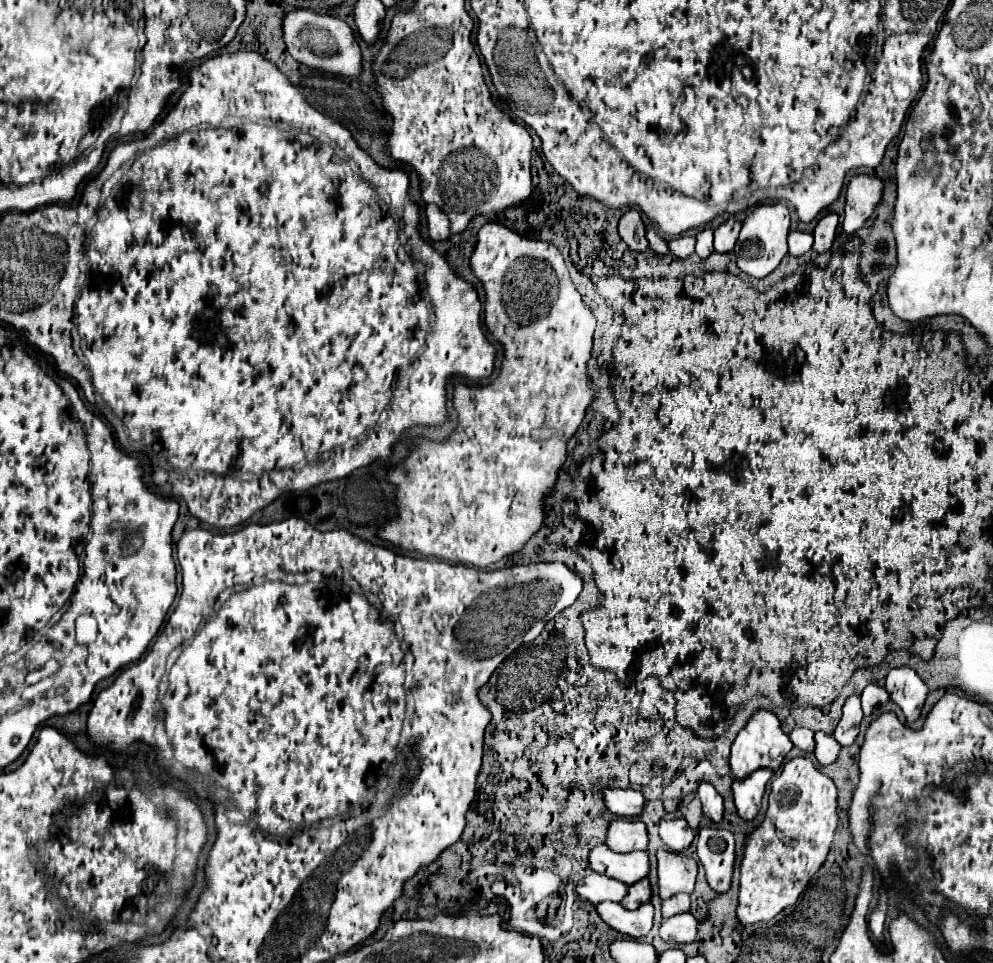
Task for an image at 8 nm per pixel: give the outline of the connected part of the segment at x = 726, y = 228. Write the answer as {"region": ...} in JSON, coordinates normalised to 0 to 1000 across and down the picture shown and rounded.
{"region":[[[735,226],[733,231],[729,231],[727,235],[723,235],[719,239],[719,260],[725,262],[725,264],[731,264],[731,262],[737,262],[739,255],[741,255],[741,247],[743,247],[743,241],[745,241],[745,231],[741,226]]]}

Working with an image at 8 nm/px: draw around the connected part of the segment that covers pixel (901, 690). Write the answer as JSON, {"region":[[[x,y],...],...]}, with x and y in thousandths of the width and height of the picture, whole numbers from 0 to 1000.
{"region":[[[912,692],[896,696],[896,700],[892,702],[892,717],[898,729],[902,729],[910,739],[912,750],[918,752],[926,746],[928,733],[935,721],[935,712],[928,708],[922,696]]]}

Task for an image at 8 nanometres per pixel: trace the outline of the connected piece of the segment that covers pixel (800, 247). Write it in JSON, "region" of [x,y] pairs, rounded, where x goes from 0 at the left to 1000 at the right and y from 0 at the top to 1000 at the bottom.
{"region":[[[796,241],[794,245],[794,258],[798,266],[808,266],[812,264],[820,253],[820,245],[814,241]]]}

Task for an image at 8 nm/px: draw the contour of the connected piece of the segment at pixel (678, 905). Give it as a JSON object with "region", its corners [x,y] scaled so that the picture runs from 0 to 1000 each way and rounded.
{"region":[[[681,928],[681,930],[667,937],[667,951],[669,953],[677,953],[677,951],[693,947],[693,945],[695,945],[695,930],[693,928]]]}

